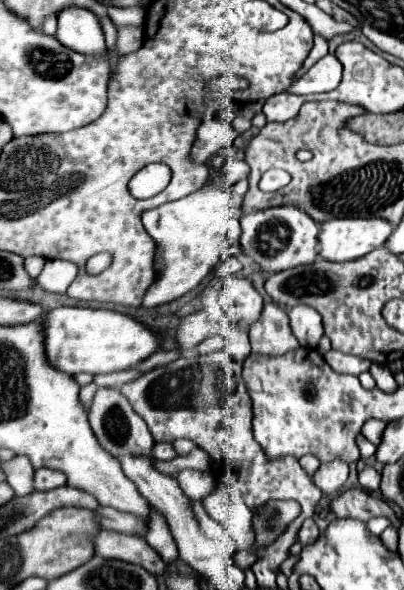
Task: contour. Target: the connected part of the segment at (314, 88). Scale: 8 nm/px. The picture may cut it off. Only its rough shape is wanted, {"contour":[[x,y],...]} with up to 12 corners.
{"contour":[[334,54],[320,58],[288,92],[320,94],[342,80]]}

